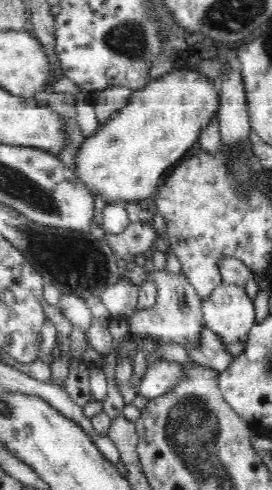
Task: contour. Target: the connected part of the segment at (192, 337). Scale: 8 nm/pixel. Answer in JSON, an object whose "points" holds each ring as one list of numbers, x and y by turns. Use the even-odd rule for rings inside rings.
{"points":[[142,269,134,275,140,275,144,279,149,279,156,284,157,300,155,304,145,310,135,310,135,313,127,318,129,331,134,334,150,335,153,340,163,340,164,342,178,343,183,348,190,349,196,347,199,342,200,332,204,329,202,302,194,286,190,284,188,278,178,272,174,274,168,270,156,270,149,275,142,273]]}

